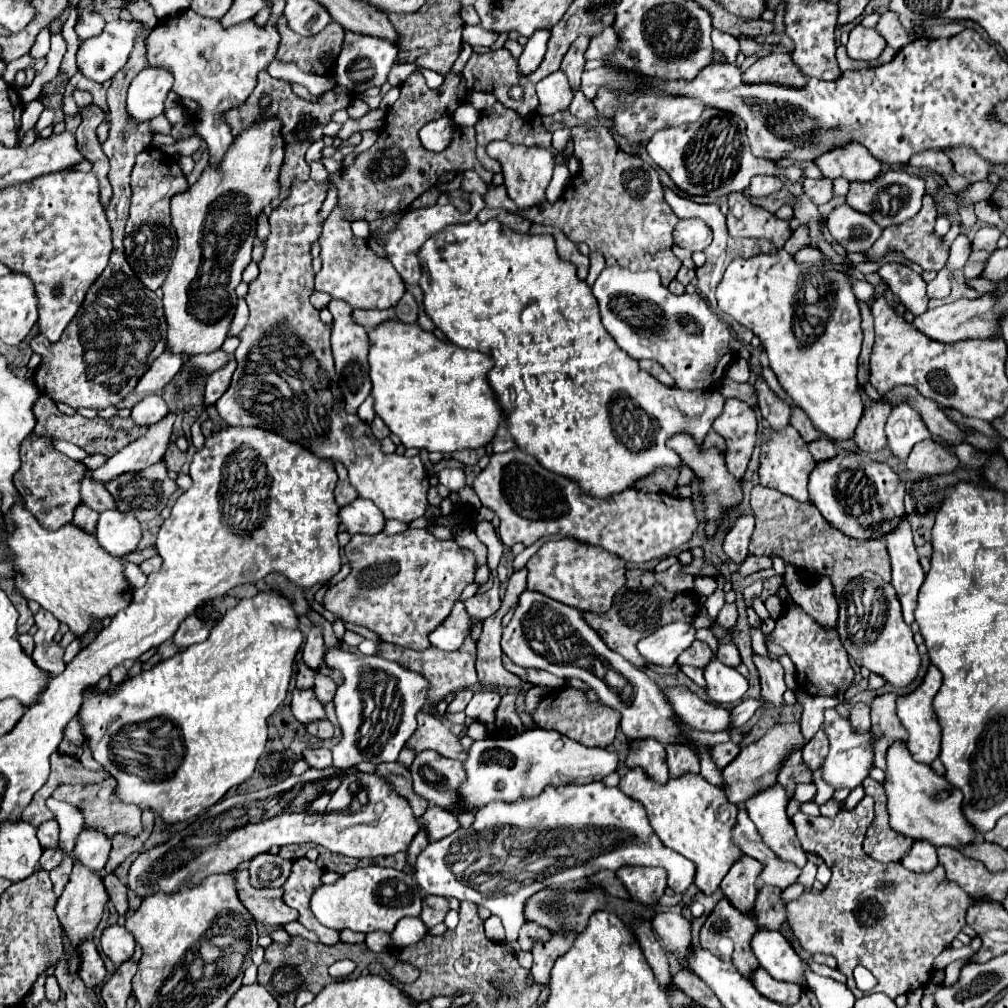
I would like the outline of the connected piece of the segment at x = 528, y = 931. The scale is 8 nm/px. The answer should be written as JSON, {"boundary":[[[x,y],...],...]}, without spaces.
{"boundary":[[[526,922],[526,924],[522,926],[518,942],[520,942],[520,946],[522,946],[524,952],[530,952],[532,946],[534,946],[534,942],[542,942],[542,940],[544,940],[544,942],[550,940],[550,932],[548,932],[548,930],[544,930],[544,928],[540,928],[540,926],[534,926],[532,922]]]}

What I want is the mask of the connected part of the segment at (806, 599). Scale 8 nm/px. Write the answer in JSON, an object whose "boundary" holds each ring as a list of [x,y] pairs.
{"boundary":[[[786,566],[786,590],[792,600],[822,628],[834,630],[838,622],[838,602],[832,590],[832,582],[822,578],[814,584],[804,584],[794,566]]]}

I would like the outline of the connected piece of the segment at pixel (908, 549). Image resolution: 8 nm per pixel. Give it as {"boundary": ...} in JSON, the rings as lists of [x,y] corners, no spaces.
{"boundary":[[[908,520],[902,522],[892,534],[886,536],[888,554],[892,560],[892,586],[902,602],[904,622],[914,622],[914,610],[918,604],[918,592],[924,582],[924,570],[918,562],[918,552],[912,542],[912,530]]]}

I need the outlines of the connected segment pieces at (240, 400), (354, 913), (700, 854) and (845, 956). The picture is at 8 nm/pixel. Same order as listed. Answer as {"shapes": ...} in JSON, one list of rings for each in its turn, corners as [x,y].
{"shapes":[[[[312,178],[304,182],[296,180],[290,186],[288,198],[268,216],[272,230],[264,242],[260,274],[250,282],[246,294],[250,320],[238,336],[240,346],[234,354],[238,368],[230,388],[216,402],[216,408],[230,426],[260,426],[312,450],[320,458],[342,462],[360,498],[372,500],[388,520],[394,518],[408,524],[422,518],[428,506],[429,476],[420,458],[384,454],[370,424],[356,414],[344,412],[344,398],[334,384],[330,388],[332,396],[298,396],[290,388],[284,388],[286,380],[280,378],[280,372],[286,372],[286,360],[296,348],[306,348],[310,356],[316,358],[322,372],[330,374],[334,370],[330,326],[320,320],[320,312],[310,304],[310,294],[314,292],[310,248],[322,234],[318,212],[326,200],[328,188],[328,180],[322,184]]],[[[368,866],[356,868],[340,876],[334,884],[322,884],[320,888],[316,888],[310,898],[310,910],[314,912],[320,924],[338,932],[344,928],[362,934],[374,930],[392,932],[400,918],[420,916],[422,894],[416,880],[408,872],[382,866]]],[[[636,768],[620,780],[618,788],[644,806],[650,826],[666,848],[682,854],[696,864],[694,884],[706,896],[710,896],[720,886],[730,866],[744,856],[740,846],[732,840],[738,806],[730,804],[726,794],[722,790],[716,790],[716,786],[704,782],[700,774],[686,774],[686,778],[668,780],[668,784],[664,786],[656,784],[640,768]]],[[[864,796],[852,810],[840,810],[834,818],[826,818],[826,816],[812,818],[802,812],[794,814],[792,822],[802,848],[806,852],[814,852],[820,858],[824,858],[824,862],[832,870],[832,878],[820,894],[804,892],[800,898],[788,902],[786,920],[790,922],[796,938],[808,952],[832,954],[838,960],[838,970],[848,978],[846,986],[854,992],[856,998],[864,996],[864,992],[856,990],[856,984],[852,978],[852,970],[858,964],[868,968],[878,978],[878,984],[872,992],[884,992],[890,998],[896,998],[900,994],[908,994],[910,990],[916,990],[928,984],[932,976],[934,958],[948,944],[952,944],[958,932],[966,926],[964,916],[966,916],[966,906],[970,902],[970,896],[964,894],[960,886],[946,880],[942,866],[936,866],[932,874],[912,874],[910,870],[904,870],[904,866],[900,864],[880,864],[874,858],[870,858],[866,852],[862,852],[862,836],[866,834],[872,818],[874,818],[872,796]]]]}

